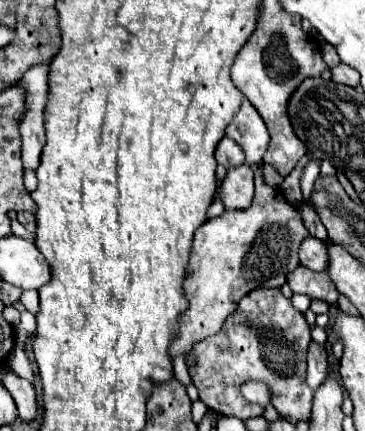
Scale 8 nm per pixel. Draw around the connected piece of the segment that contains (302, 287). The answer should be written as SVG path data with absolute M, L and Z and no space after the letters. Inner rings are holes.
M297 266L289 276L287 276L287 284L293 292L297 294L305 294L309 298L317 298L329 304L335 304L339 298L339 292L333 288L329 276L325 272L313 272L309 268Z

